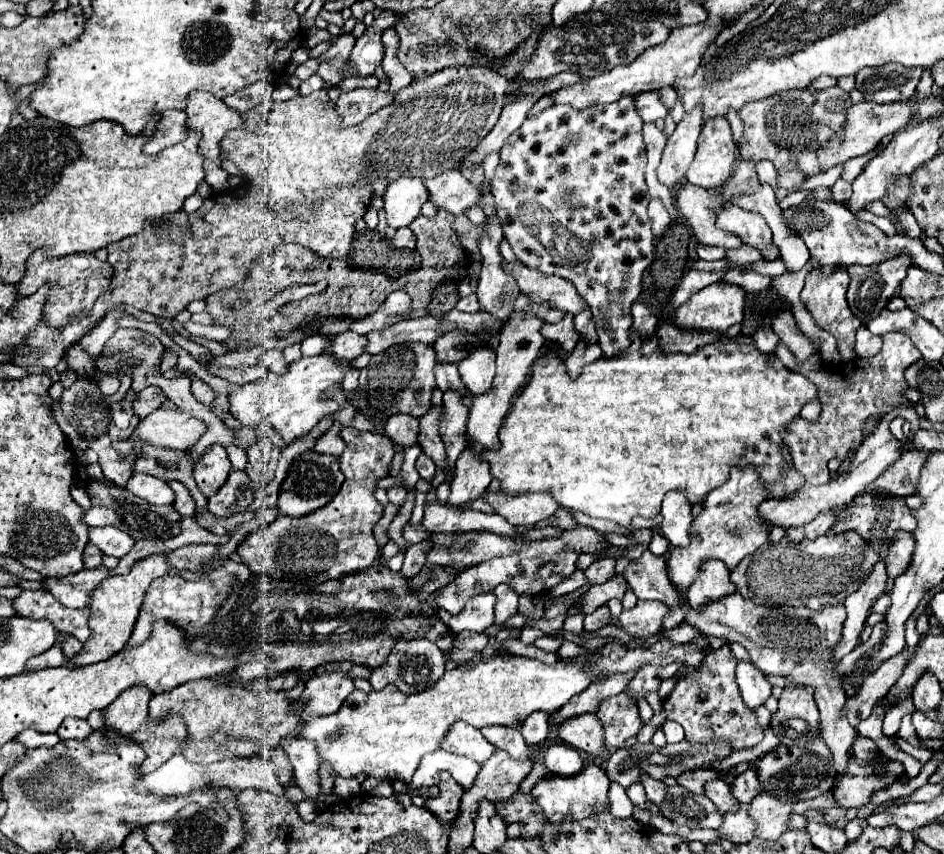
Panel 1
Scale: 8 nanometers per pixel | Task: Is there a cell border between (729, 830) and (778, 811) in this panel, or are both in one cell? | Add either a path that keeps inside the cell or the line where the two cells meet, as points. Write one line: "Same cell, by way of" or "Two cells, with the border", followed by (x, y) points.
Two cells, with the border (749, 805), (749, 816), (752, 816), (753, 820), (756, 822), (756, 830), (754, 831), (754, 837)

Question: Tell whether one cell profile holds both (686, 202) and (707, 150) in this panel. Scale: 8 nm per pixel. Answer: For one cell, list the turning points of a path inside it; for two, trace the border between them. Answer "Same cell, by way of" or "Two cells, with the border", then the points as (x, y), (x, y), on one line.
Two cells, with the border (685, 180), (689, 181), (692, 185), (701, 188), (721, 190)

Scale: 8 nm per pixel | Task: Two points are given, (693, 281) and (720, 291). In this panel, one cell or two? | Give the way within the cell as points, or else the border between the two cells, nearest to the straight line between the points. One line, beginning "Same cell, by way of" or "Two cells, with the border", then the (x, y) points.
Two cells, with the border (675, 310), (687, 302), (693, 294), (699, 292), (699, 290), (715, 284), (715, 282), (723, 281)

